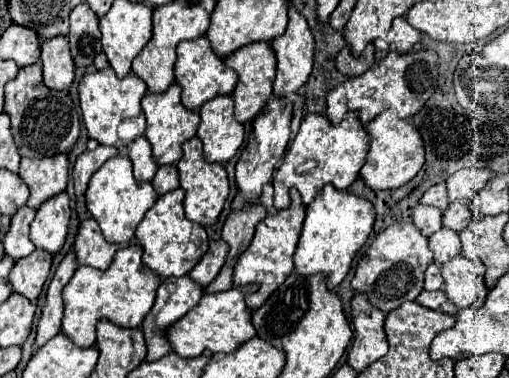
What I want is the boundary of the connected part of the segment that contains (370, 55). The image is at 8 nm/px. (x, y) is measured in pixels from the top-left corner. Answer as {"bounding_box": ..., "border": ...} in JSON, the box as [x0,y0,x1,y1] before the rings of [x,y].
{"bounding_box":[335,43,375,75],"border":[[[369,43],[359,57],[355,57],[349,47],[343,47],[335,63],[337,63],[337,69],[345,75],[361,75],[375,63],[375,47]]]}

